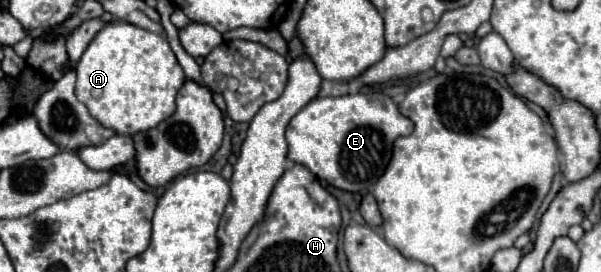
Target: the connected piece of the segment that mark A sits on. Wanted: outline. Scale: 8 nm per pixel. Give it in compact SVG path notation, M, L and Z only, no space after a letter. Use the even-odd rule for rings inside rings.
M112 20L90 42L76 66L76 98L102 126L118 134L146 132L172 116L176 94L184 84L184 70L178 64L168 40L130 22Z

